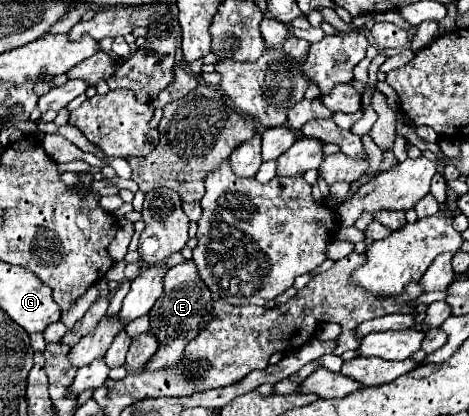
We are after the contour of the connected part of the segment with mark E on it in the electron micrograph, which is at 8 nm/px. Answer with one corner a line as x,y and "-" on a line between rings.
193,260
169,268
163,280
163,294
161,298
157,298
149,314
153,336
159,342
165,342
167,338
175,338
175,334
183,334
183,330
193,330
193,328
197,330
199,322
203,322
203,310
207,310
209,302
211,302
211,290
199,278

